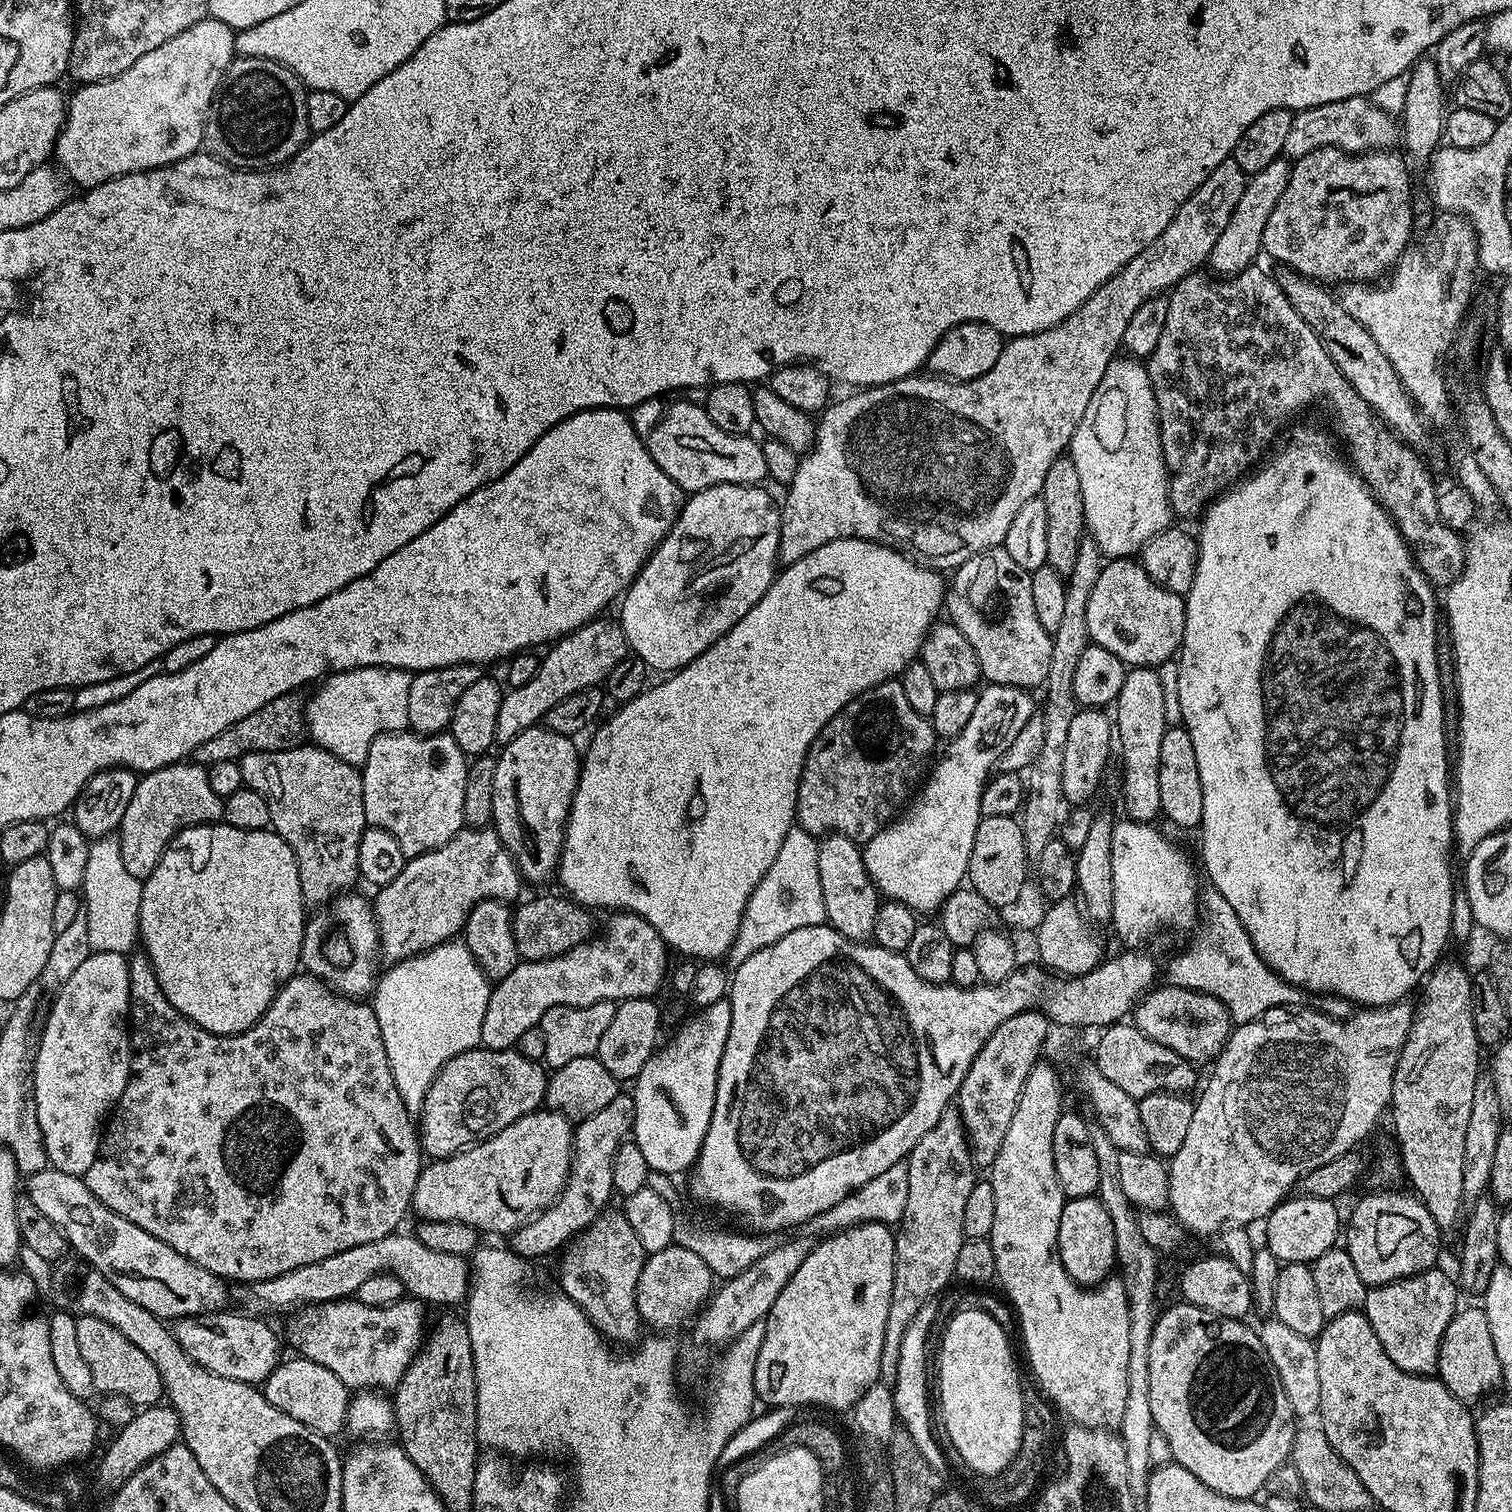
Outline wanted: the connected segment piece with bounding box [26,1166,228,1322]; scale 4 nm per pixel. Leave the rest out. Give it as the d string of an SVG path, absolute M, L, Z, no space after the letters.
M49 1166L41 1172L35 1172L32 1176L27 1177L26 1183L28 1183L27 1200L34 1202L34 1206L38 1206L38 1210L42 1210L42 1214L46 1214L46 1218L50 1218L50 1222L54 1222L54 1226L60 1228L60 1233L70 1245L71 1251L73 1248L76 1251L73 1253L79 1259L85 1260L87 1264L93 1264L114 1287L122 1290L122 1294L126 1294L126 1298L130 1298L130 1302L138 1302L138 1306L146 1306L146 1310L150 1310L150 1314L160 1317L165 1322L176 1322L186 1316L215 1312L227 1305L224 1303L228 1300L228 1292L224 1289L226 1284L221 1277L190 1262L185 1256L178 1254L178 1250L174 1250L170 1246L166 1246L166 1242L154 1238L154 1234L146 1234L146 1230L142 1230L142 1226L134 1226L134 1222L114 1214L114 1210L107 1208L84 1185L81 1177L63 1173L62 1170Z

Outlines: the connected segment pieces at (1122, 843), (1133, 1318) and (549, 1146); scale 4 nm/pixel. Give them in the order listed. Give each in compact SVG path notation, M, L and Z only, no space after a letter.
M1117 823L1112 830L1112 919L1110 927L1120 940L1136 950L1159 928L1184 932L1198 924L1198 897L1201 885L1196 885L1196 868L1192 860L1172 840L1167 840L1152 824Z
M1099 1126L1092 1128L1094 1154L1098 1154L1098 1199L1114 1222L1114 1242L1118 1272L1124 1281L1128 1295L1130 1316L1130 1358L1126 1365L1126 1410L1122 1410L1122 1422L1118 1429L1120 1441L1126 1450L1126 1470L1130 1482L1130 1494L1137 1502L1148 1495L1148 1477L1153 1462L1150 1458L1150 1438L1156 1423L1150 1414L1150 1338L1156 1325L1156 1283L1160 1280L1161 1257L1151 1248L1139 1230L1137 1209L1128 1201L1122 1191L1121 1176L1118 1175L1118 1154L1121 1149L1103 1132Z
M537 1110L526 1114L522 1118L518 1118L510 1126L506 1126L501 1132L496 1132L487 1140L479 1141L452 1156L443 1158L436 1158L431 1161L432 1165L421 1167L420 1176L416 1179L414 1192L412 1194L412 1201L410 1208L413 1213L417 1212L421 1221L430 1220L456 1220L459 1223L469 1224L472 1228L479 1230L481 1233L485 1232L505 1232L510 1234L514 1232L525 1220L532 1219L537 1212L542 1208L547 1208L549 1204L555 1201L556 1197L563 1189L564 1181L567 1179L568 1165L571 1159L572 1151L572 1133L574 1131L573 1125L570 1123L567 1116L561 1115L555 1110Z

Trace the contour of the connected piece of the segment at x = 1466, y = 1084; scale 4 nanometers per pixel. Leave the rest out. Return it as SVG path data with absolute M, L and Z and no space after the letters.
M1446 960L1437 963L1423 981L1424 997L1421 998L1420 1005L1415 1005L1412 1025L1402 1046L1398 1066L1394 1070L1390 1105L1392 1124L1396 1127L1396 1140L1400 1143L1398 1160L1402 1165L1402 1172L1408 1175L1408 1180L1412 1183L1411 1191L1426 1206L1426 1210L1430 1210L1434 1222L1442 1230L1455 1226L1460 1214L1460 1204L1465 1201L1462 1190L1462 1154L1466 1143L1466 1126L1470 1122L1470 1106L1474 1106L1474 1086L1477 1078L1482 1075L1482 1045L1474 1030L1472 1013L1472 976L1462 965Z

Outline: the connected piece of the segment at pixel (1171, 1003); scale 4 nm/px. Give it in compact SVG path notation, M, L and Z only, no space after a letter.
M1167 984L1155 988L1149 989L1134 1008L1132 1020L1140 1032L1193 1064L1215 1059L1231 1035L1231 1016L1226 1008L1213 996L1189 988Z

